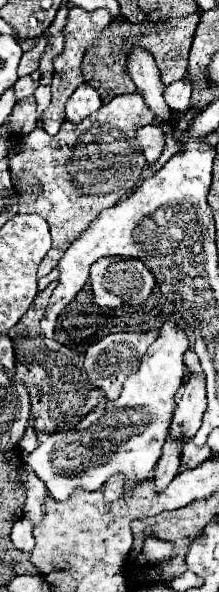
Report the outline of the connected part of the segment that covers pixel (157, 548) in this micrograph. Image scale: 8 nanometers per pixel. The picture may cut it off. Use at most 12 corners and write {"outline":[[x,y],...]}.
{"outline":[[145,539],[139,553],[141,563],[167,561],[173,543]]}

